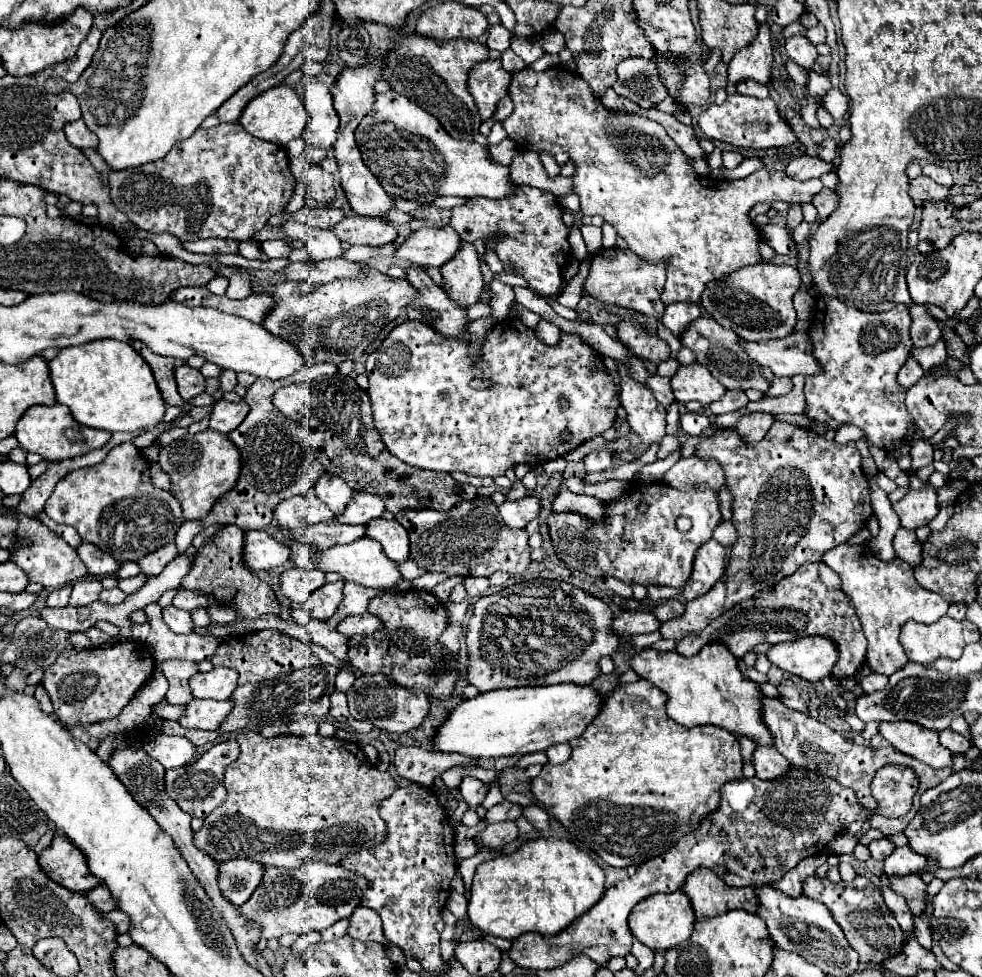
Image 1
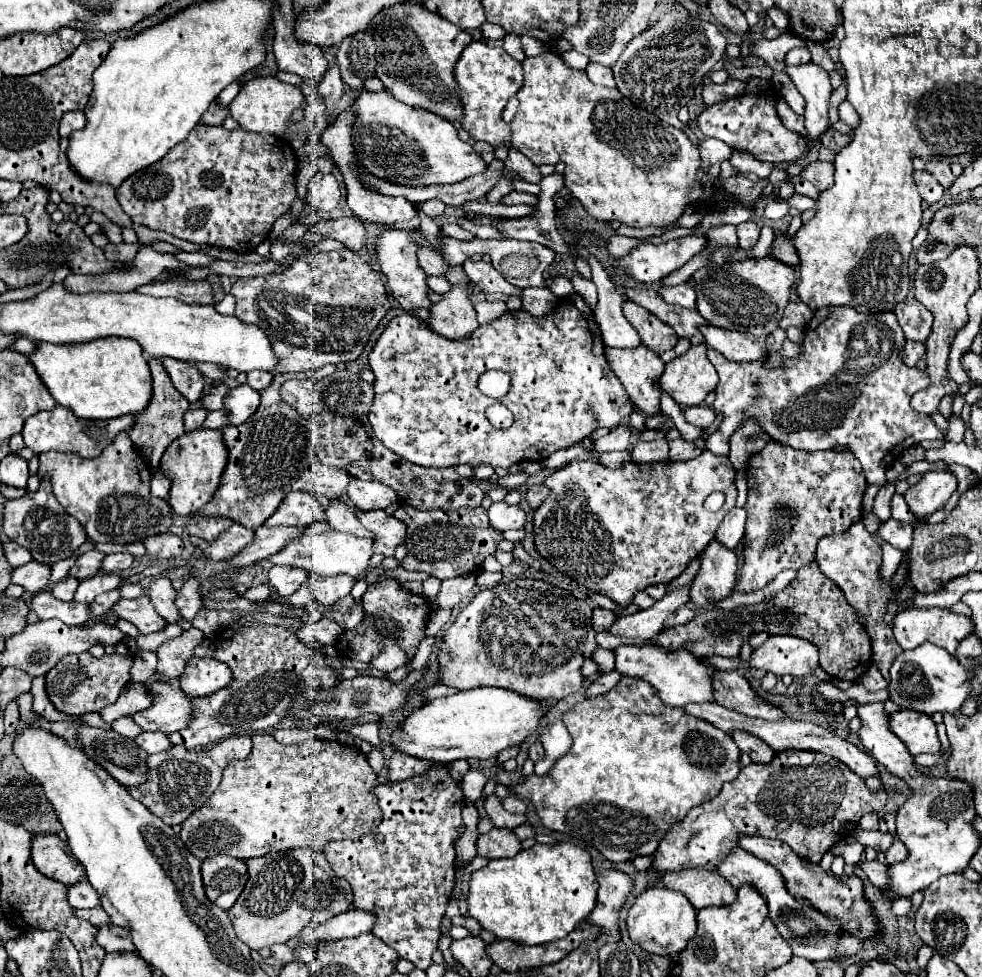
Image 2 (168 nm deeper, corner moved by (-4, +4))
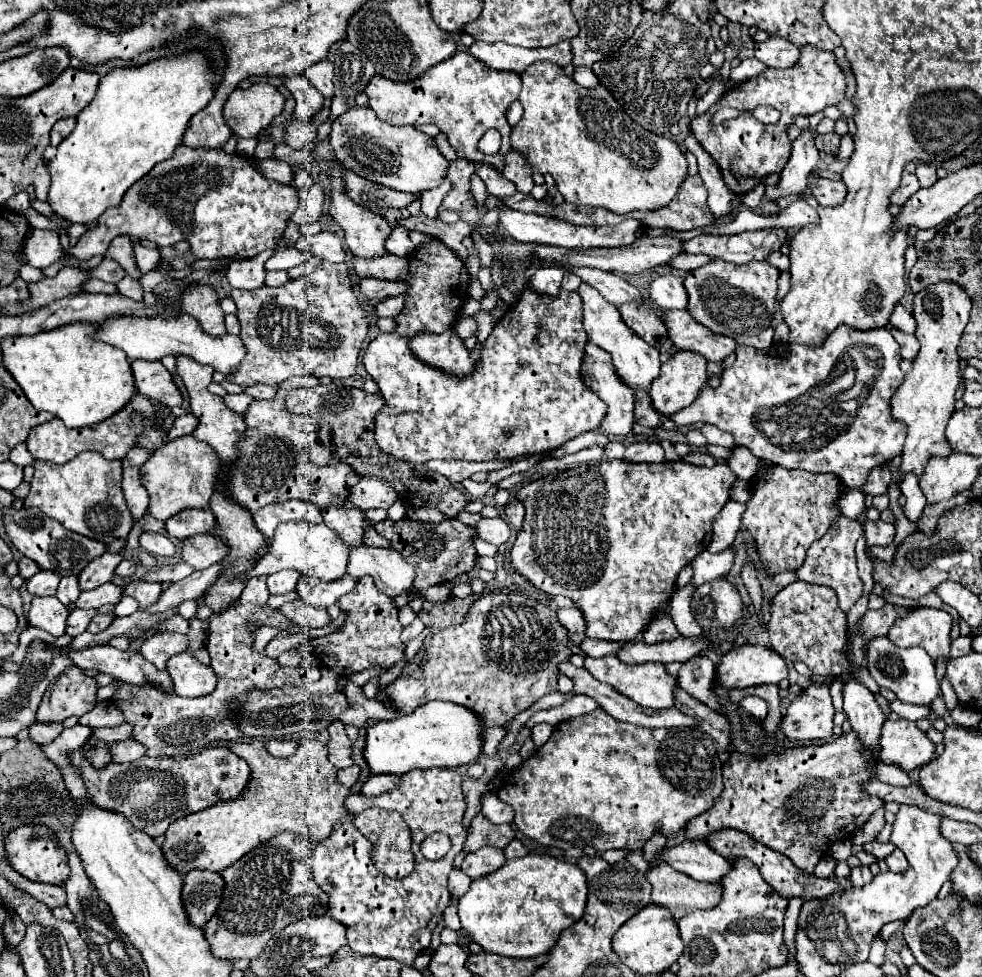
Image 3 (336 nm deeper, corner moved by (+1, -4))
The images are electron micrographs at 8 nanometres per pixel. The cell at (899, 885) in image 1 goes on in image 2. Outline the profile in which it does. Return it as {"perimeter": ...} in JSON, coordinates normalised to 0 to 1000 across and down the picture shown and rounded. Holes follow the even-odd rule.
{"perimeter":[[[885,881],[885,883],[877,883],[879,892],[883,894],[885,902],[891,906],[891,908],[903,908],[903,889],[905,885],[903,883],[897,883],[897,881]]]}

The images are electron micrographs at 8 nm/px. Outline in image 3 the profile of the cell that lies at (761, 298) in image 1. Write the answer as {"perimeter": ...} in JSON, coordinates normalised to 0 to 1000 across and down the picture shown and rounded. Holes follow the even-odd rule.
{"perimeter":[[[725,265],[723,269],[701,277],[697,286],[697,294],[701,298],[701,318],[711,331],[731,343],[772,343],[786,331],[792,284],[794,277],[782,267],[747,271],[735,265]]]}

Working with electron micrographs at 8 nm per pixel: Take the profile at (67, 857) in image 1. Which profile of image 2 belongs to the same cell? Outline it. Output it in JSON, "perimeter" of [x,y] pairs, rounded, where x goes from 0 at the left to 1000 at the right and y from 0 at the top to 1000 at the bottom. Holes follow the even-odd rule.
{"perimeter":[[[36,855],[32,865],[32,879],[44,896],[64,906],[76,906],[87,898],[85,885],[80,885],[60,855]]]}

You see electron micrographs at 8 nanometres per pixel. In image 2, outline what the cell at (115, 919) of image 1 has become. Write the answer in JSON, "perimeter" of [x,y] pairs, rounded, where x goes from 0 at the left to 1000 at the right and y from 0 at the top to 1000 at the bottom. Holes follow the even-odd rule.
{"perimeter":[[[97,928],[94,930],[80,930],[80,939],[89,941],[91,945],[99,947],[113,947],[113,941],[109,939],[109,934],[105,934],[105,928]]]}

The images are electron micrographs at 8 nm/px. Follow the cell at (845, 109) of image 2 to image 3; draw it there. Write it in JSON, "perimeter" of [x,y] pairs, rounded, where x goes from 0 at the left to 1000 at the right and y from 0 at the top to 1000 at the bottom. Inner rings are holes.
{"perimeter":[[[862,136],[862,138],[857,140],[857,146],[855,146],[853,165],[864,165],[866,159],[868,159],[868,155],[870,155],[870,144],[868,144],[868,140]]]}

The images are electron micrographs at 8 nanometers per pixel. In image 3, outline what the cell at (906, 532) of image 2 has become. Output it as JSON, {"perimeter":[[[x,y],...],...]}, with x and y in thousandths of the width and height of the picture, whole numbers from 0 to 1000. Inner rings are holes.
{"perimeter":[[[898,531],[894,533],[882,533],[880,535],[880,552],[882,558],[906,558],[910,554],[910,537],[908,535],[900,535]]]}

